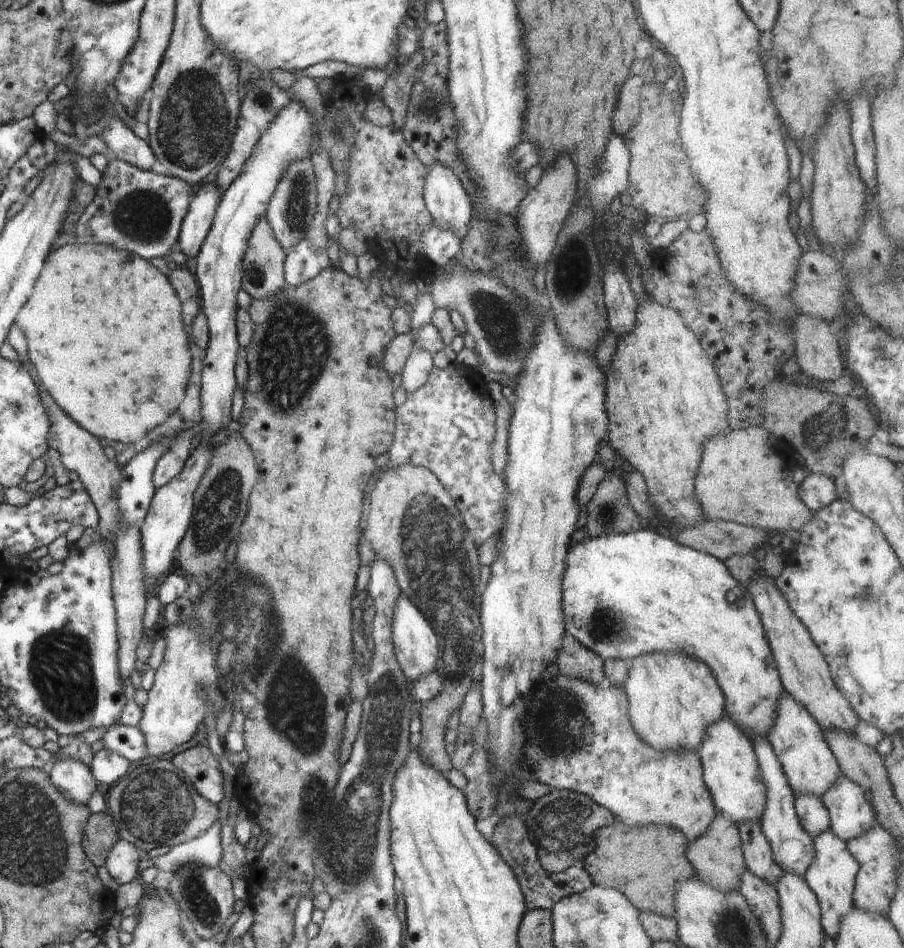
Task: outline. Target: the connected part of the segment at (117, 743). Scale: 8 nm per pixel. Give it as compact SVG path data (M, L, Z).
M112 725L101 738L104 748L120 754L133 765L149 760L146 752L146 740L139 727Z

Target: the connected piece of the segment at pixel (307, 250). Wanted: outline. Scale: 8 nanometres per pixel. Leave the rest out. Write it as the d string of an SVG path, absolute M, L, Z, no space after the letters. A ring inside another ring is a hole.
M302 239L298 246L294 246L285 254L284 278L286 286L300 286L312 280L325 267L330 267L332 262L326 251L318 252L312 244Z

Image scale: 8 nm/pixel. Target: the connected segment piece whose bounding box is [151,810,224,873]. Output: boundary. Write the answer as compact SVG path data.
M218 811L216 822L210 826L210 830L206 830L204 834L197 836L189 842L181 845L173 846L165 855L152 857L154 867L166 872L174 872L180 870L182 866L190 868L192 864L200 864L200 866L208 866L208 868L216 868L222 862L222 841L221 829L222 812Z

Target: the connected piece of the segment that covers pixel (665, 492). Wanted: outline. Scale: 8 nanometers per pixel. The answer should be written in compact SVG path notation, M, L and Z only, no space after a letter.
M648 302L648 306L639 306L637 308L637 324L632 332L628 332L621 338L617 339L617 348L610 366L605 369L605 407L609 418L609 431L607 438L610 440L608 443L614 450L618 457L626 462L632 469L636 469L642 473L644 480L647 484L648 496L652 504L660 510L662 515L670 520L678 520L678 516L682 520L678 522L687 524L688 520L682 516L682 514L674 514L676 508L674 502L678 502L680 498L695 498L695 484L694 477L700 464L702 449L704 442L714 438L714 436L726 436L730 434L730 427L728 426L728 403L726 393L722 390L720 384L720 377L716 372L716 367L710 362L710 358L705 353L705 349L702 348L701 341L694 336L693 332L684 324L682 317L675 310L658 306L656 302Z

